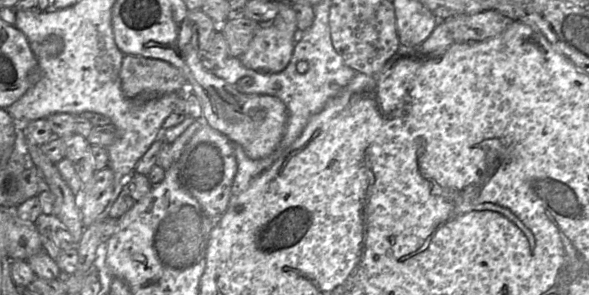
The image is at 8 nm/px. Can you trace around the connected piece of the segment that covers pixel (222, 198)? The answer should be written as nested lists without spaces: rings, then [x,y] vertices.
[[[203,122],[185,144],[176,164],[181,188],[193,196],[204,213],[216,222],[229,205],[231,187],[237,172],[232,142],[227,136]]]

